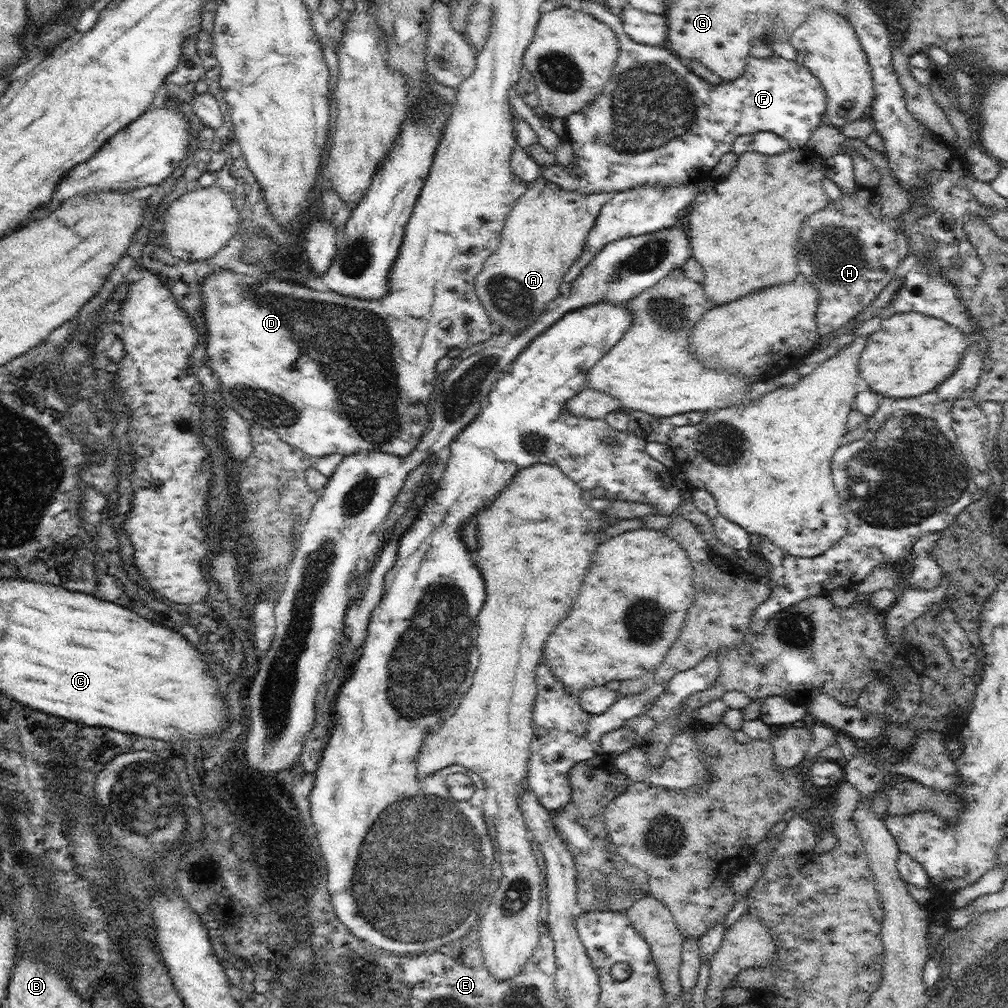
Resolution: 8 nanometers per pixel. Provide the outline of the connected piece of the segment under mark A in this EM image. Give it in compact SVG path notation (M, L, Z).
M541 176L527 183L526 192L515 202L506 217L498 248L486 259L474 283L480 304L491 321L500 326L499 331L510 332L513 336L520 334L533 325L545 311L546 305L564 290L562 278L582 254L596 219L588 212L586 195L580 191L564 190Z

